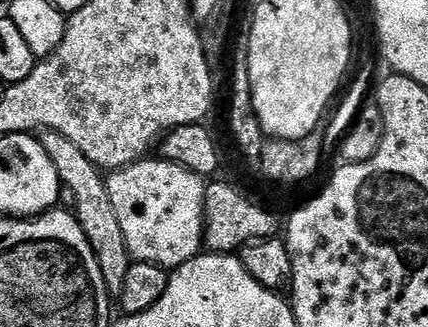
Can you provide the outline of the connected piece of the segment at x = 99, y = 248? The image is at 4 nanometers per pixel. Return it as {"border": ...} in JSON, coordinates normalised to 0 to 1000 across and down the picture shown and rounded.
{"border":[[[98,398],[91,422],[100,456],[110,456],[145,563],[161,572],[175,596],[171,648],[180,661],[180,673],[187,676],[215,771],[222,774],[245,881],[250,881],[257,905],[280,905],[290,850],[297,847],[297,823],[304,820],[311,792],[297,761],[294,728],[287,719],[287,700],[280,697],[278,664],[269,654],[269,633],[259,618],[257,593],[250,590],[238,526],[220,498],[203,492],[203,480],[194,480],[185,443],[157,431],[157,419],[147,419],[147,407]]]}

